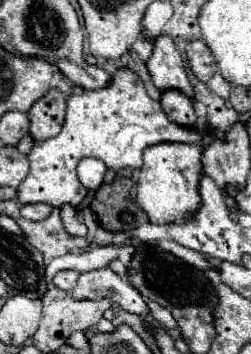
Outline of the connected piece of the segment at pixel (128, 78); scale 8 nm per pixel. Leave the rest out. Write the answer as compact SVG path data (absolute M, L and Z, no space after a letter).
M119 68L113 76L113 80L109 82L109 86L101 88L101 90L87 90L83 94L73 94L67 100L67 118L63 122L63 128L57 136L43 140L43 142L35 142L33 150L29 152L29 174L27 178L19 184L17 188L17 200L21 204L35 204L35 202L45 202L49 206L63 206L63 204L71 204L77 206L81 204L87 194L87 190L81 186L77 180L77 164L81 158L85 156L101 156L101 160L105 162L108 169L121 170L121 168L141 168L143 164L143 150L147 146L153 144L161 144L161 142L199 142L201 140L201 132L199 130L189 130L183 126L177 126L175 122L171 122L165 112L161 110L159 102L151 100L145 92L145 86L141 82L141 78L137 74L133 74L129 68Z

